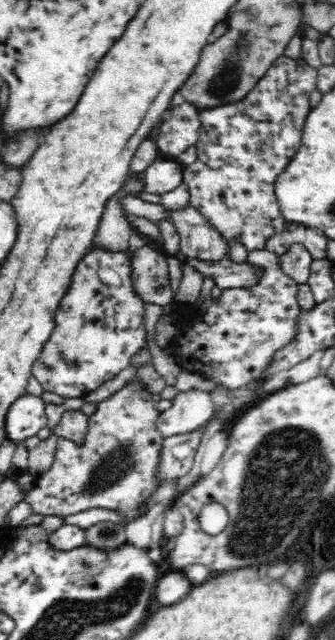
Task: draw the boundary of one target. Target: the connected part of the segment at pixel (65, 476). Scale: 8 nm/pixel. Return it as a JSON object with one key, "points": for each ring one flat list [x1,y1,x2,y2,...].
{"points":[[135,377,107,400,96,404,95,413,89,417,88,431,83,443,59,437,51,469,35,477,36,485,27,492,24,499,31,505,33,515,65,517,87,509,101,508,119,512,125,520,133,521,145,513,146,501,151,499,151,494,161,485,155,472,164,440,156,426,160,411,150,397,151,393]]}

